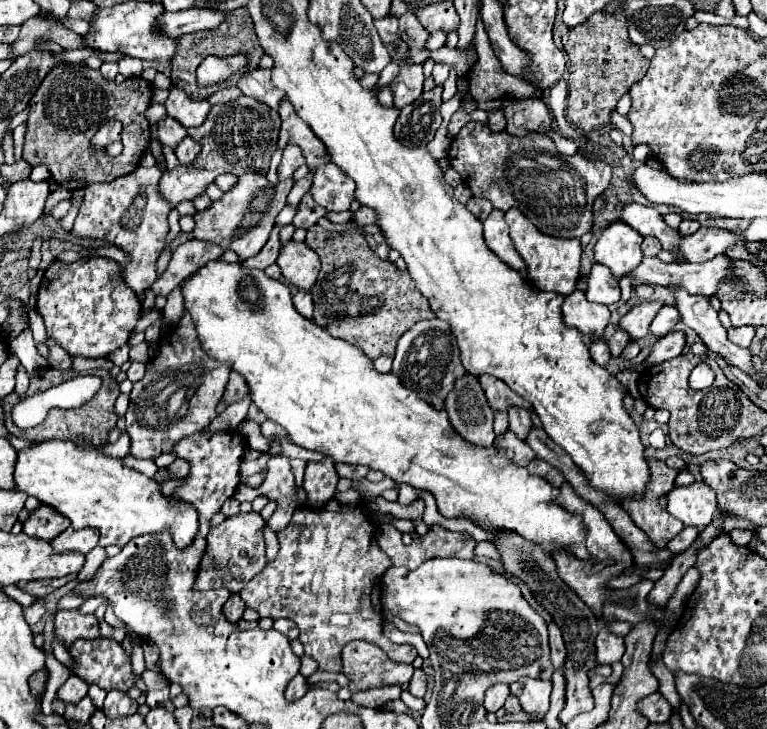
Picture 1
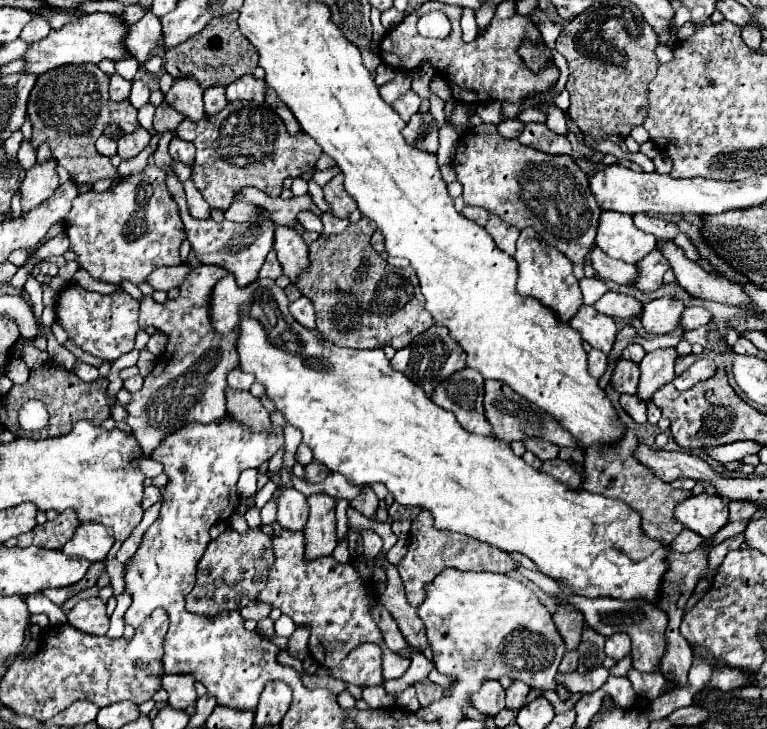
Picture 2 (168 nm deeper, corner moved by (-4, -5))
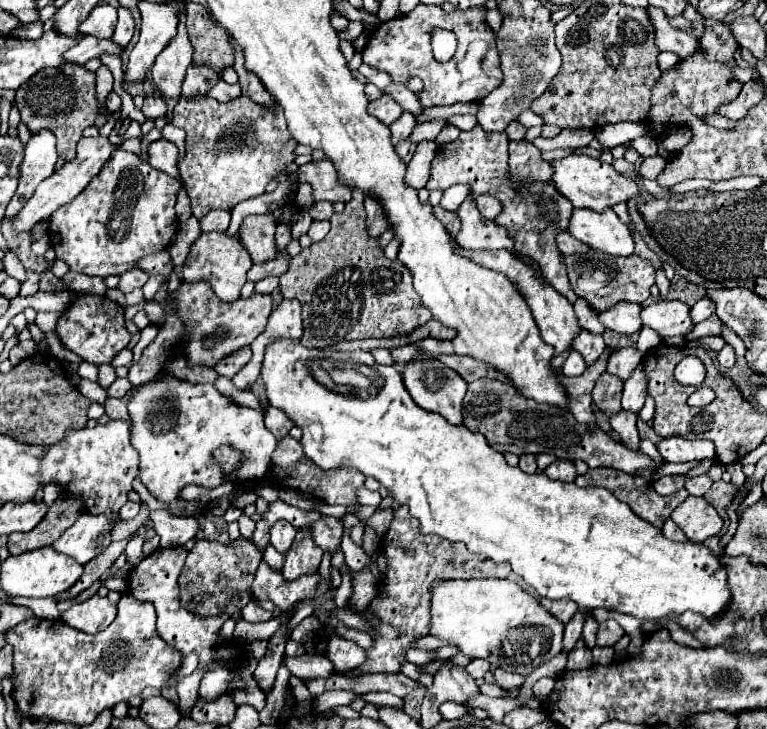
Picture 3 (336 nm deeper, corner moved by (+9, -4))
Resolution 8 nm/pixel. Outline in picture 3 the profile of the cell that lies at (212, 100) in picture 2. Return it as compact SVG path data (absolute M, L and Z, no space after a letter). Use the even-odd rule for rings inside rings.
M191 64L187 68L187 74L185 74L185 80L183 80L183 86L181 86L181 94L185 98L207 94L207 90L211 86L215 86L219 80L221 80L221 74L211 70L211 66L195 66L195 64Z

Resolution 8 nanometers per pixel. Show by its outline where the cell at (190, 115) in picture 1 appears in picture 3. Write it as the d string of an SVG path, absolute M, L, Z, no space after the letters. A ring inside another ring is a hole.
M185 8L179 12L179 26L177 34L171 40L171 44L165 46L165 50L157 56L151 74L155 86L163 92L165 98L179 98L181 96L181 82L185 76L187 66L191 64L193 46L187 38L185 30Z

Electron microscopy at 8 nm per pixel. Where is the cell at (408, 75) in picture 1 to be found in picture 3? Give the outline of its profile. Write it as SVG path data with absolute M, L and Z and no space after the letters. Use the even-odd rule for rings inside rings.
M381 96L379 100L375 102L369 102L369 114L373 114L375 118L379 118L385 126L393 124L401 114L403 114L403 108L391 98L391 96Z

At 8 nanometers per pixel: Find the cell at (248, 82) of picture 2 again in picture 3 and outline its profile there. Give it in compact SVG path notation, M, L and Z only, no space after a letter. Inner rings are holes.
M219 80L209 92L207 92L207 96L209 98L215 98L217 102L229 102L229 100L233 100L233 98L237 98L237 96L241 96L241 88L239 88L239 84L227 84L225 80Z

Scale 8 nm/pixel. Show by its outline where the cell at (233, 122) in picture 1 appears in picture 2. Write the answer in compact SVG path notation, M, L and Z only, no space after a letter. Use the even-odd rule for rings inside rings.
M232 101L218 115L204 115L198 123L184 119L176 135L196 145L192 181L206 203L222 211L230 207L238 189L246 185L256 187L270 197L278 197L286 177L298 177L302 171L314 169L322 155L312 137L290 137L278 115L274 121L272 107L244 101Z

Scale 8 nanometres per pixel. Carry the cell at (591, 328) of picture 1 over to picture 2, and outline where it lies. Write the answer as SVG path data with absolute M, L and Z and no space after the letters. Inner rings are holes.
M582 305L580 311L570 319L570 325L582 333L582 339L588 341L594 349L610 353L612 343L616 339L618 327L612 317L598 313L590 305Z

